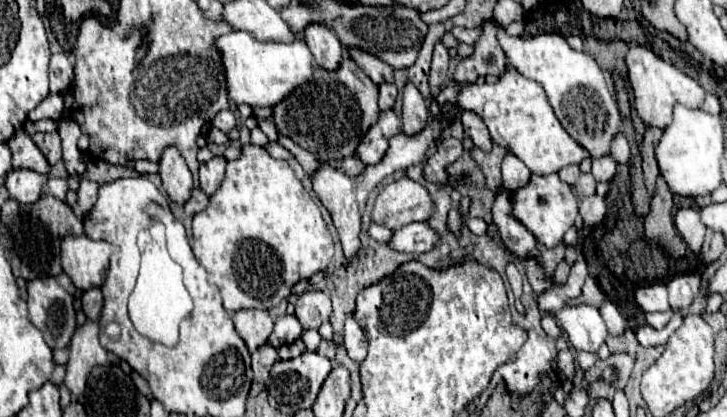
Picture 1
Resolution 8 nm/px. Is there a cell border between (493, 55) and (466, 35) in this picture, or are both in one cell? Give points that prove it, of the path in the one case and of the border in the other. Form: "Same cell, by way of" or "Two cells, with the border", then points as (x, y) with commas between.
Two cells, with the border (474, 46), (475, 43), (478, 43), (478, 40), (481, 38), (483, 27), (488, 22), (496, 22)

